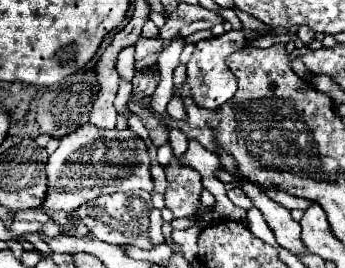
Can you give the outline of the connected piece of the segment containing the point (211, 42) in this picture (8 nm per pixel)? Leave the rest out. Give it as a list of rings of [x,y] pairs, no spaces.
[[[230,30],[230,32],[224,32],[222,36],[212,36],[208,40],[200,40],[196,42],[196,48],[194,48],[194,54],[190,58],[190,62],[186,64],[186,74],[188,74],[188,84],[192,86],[192,96],[194,100],[204,106],[204,108],[218,108],[222,106],[226,100],[230,100],[236,92],[236,76],[232,72],[228,72],[228,66],[226,66],[226,58],[236,52],[236,50],[242,50],[246,46],[250,46],[250,40],[254,38],[260,38],[264,36],[262,32],[258,30]]]

